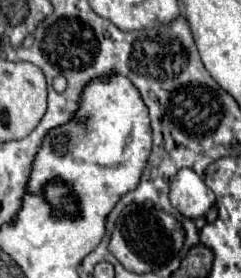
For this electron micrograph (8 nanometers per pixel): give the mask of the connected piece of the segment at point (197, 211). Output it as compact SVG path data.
M183 168L177 172L175 180L171 182L171 204L185 216L185 218L199 218L209 212L215 202L215 194L211 188L199 178L191 168Z

